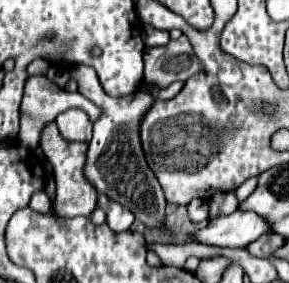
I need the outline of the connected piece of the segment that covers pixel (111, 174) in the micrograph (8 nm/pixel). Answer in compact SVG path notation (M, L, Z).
M89 66L71 68L71 78L77 80L79 92L103 110L101 118L93 126L93 138L87 148L87 162L83 168L85 178L91 182L91 186L97 192L105 194L109 200L119 202L121 206L131 210L135 214L135 218L139 218L145 226L157 228L161 224L161 220L165 218L167 202L165 202L159 180L155 178L153 170L145 162L141 142L137 136L137 126L139 126L141 114L145 114L145 110L153 104L153 98L143 88L139 88L137 92L133 92L129 96L121 96L121 98L107 96L105 90L101 88L97 74L93 74L93 68L89 68Z

